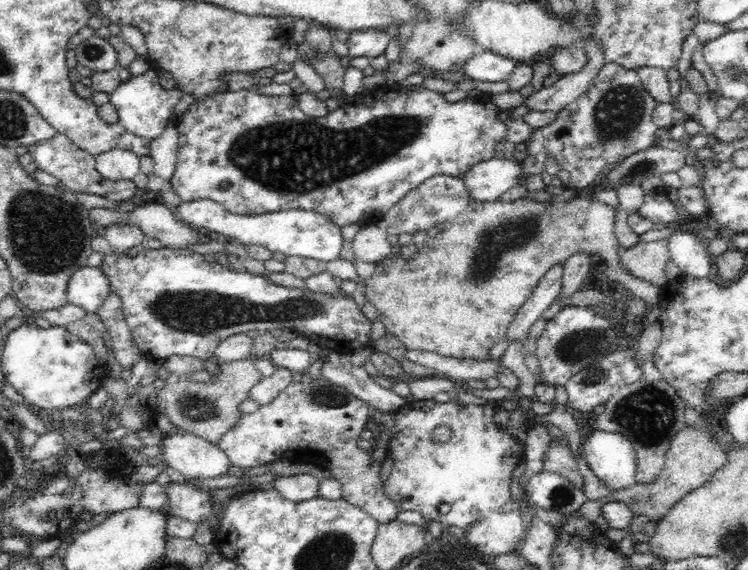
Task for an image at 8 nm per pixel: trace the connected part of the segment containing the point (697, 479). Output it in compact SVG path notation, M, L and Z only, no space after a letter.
M687 425L682 431L677 432L671 440L669 450L665 455L665 466L655 481L640 483L617 490L601 500L604 502L623 502L627 504L635 515L643 514L649 520L659 522L666 513L681 498L694 492L706 484L714 473L721 470L727 462L728 453L724 452L718 440L713 437L710 430L704 427L704 431L698 431L694 426Z

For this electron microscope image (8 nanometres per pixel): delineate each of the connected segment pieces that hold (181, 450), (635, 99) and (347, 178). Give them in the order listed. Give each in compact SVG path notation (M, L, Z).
M183 431L163 434L160 442L163 459L175 476L184 478L218 478L231 467L227 455L217 444Z
M604 63L591 85L573 103L557 113L557 120L545 128L536 129L530 135L525 143L527 157L520 161L523 172L526 175L541 175L545 171L546 156L552 155L559 164L559 168L570 173L571 187L583 189L594 184L608 163L616 164L618 160L646 150L657 143L656 130L658 128L652 121L652 113L657 103L642 84L636 71L628 70L616 63Z
M403 85L380 86L376 89L366 90L360 96L347 99L344 103L330 111L326 117L313 118L307 116L299 107L299 100L295 94L291 95L266 95L259 94L255 90L241 89L239 91L223 91L220 95L192 103L183 114L181 122L178 122L178 154L174 174L169 182L172 190L178 194L181 202L193 200L214 200L221 204L228 212L246 213L247 215L260 215L269 212L280 212L286 209L306 209L307 211L322 213L330 217L334 224L343 227L358 222L360 218L372 216L376 210L388 212L390 208L402 200L410 190L422 184L423 180L436 176L436 174L449 174L462 177L479 162L494 158L494 146L506 136L508 126L499 120L499 112L502 111L494 105L490 95L471 99L466 97L457 102L448 102L444 93L423 88L413 88Z

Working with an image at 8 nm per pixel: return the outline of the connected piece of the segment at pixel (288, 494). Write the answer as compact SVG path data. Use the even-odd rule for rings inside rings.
M310 474L276 475L272 480L272 488L292 502L306 502L316 498L320 487L321 481Z

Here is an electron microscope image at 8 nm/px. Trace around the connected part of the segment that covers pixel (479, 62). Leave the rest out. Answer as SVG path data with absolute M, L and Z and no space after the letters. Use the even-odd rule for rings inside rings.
M483 52L469 58L463 66L463 74L474 80L482 82L498 82L505 78L515 69L513 60L504 59L493 52Z

